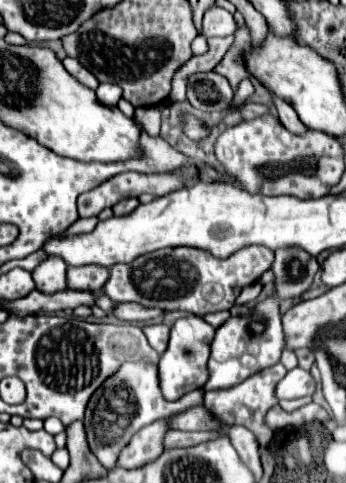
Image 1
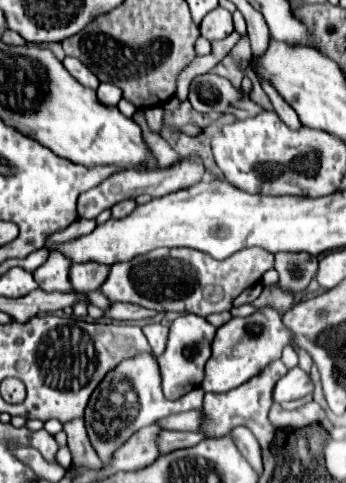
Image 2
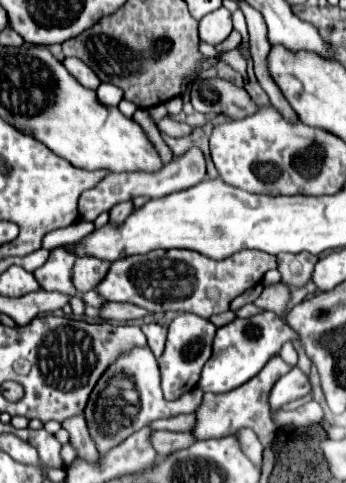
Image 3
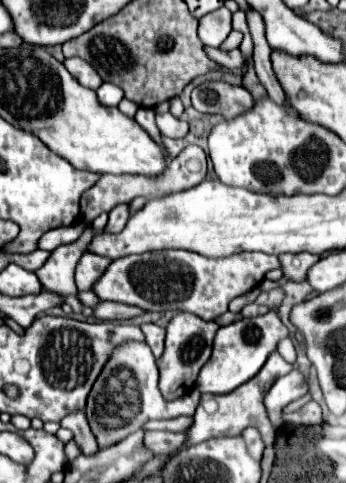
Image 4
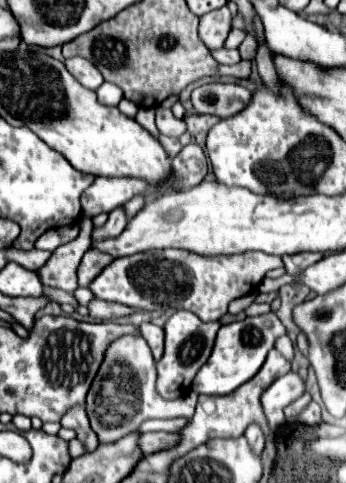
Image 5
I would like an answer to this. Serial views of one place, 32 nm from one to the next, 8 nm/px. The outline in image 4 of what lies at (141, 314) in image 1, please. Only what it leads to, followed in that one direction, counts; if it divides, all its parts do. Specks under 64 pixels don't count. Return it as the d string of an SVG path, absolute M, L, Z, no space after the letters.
M96 302L96 306L92 306L94 310L94 318L96 320L122 320L122 318L132 318L142 314L144 310L140 308L132 308L128 304L118 304L118 302Z

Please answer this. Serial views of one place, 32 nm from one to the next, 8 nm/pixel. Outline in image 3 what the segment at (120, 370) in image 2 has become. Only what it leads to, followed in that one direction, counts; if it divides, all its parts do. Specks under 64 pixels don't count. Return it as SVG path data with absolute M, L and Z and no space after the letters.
M134 346L122 352L118 360L114 360L100 376L88 398L84 414L88 420L90 436L98 446L98 452L108 452L108 448L114 448L116 444L120 444L120 440L126 440L132 432L144 428L152 420L196 412L200 400L202 400L200 388L190 390L188 394L180 396L174 402L164 400L160 390L160 372L152 350L148 346Z

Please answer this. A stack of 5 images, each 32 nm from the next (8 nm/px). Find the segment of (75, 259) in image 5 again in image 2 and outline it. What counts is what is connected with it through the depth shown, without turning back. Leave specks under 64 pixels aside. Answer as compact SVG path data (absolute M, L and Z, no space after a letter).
M50 252L48 260L36 268L34 280L42 290L58 290L58 292L74 292L70 284L70 266L72 260L68 260L62 252Z

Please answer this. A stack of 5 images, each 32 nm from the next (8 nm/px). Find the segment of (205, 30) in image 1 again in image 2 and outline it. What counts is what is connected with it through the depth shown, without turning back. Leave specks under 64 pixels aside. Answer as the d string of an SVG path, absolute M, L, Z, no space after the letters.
M218 8L218 10L208 12L202 18L202 24L200 24L200 36L206 38L208 42L222 40L232 30L234 30L234 26L232 26L232 14L226 8Z

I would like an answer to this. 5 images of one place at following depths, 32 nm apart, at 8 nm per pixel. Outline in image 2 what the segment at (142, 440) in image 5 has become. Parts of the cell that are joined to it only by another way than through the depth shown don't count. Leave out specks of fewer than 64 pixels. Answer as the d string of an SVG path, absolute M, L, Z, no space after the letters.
M160 432L158 434L158 450L160 454L168 454L168 452L174 452L174 450L180 450L180 448L190 448L194 444L198 444L200 440L204 440L204 436L200 436L198 432Z

